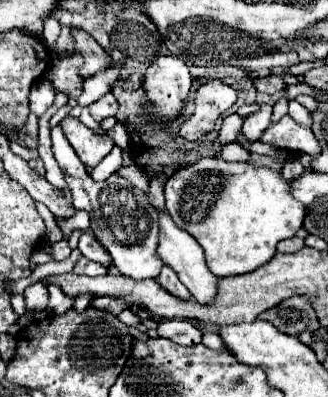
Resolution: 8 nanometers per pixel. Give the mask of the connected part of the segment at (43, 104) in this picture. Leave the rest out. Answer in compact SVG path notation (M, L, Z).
M40 78L30 90L30 110L40 118L54 104L54 96L56 90L52 88L52 82L48 78Z

